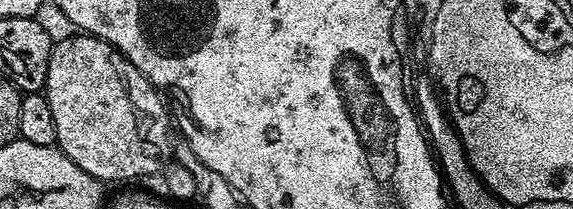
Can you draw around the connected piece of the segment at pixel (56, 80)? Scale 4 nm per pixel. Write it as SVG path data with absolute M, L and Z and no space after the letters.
M73 32L70 38L62 42L60 39L51 52L43 93L47 104L51 104L51 113L55 119L56 145L75 164L79 164L83 172L98 182L129 182L132 178L145 178L148 174L160 175L170 161L171 110L166 99L156 86L149 83L147 76L143 76L143 72L131 64L131 60L124 58L102 38L96 38L94 34Z

